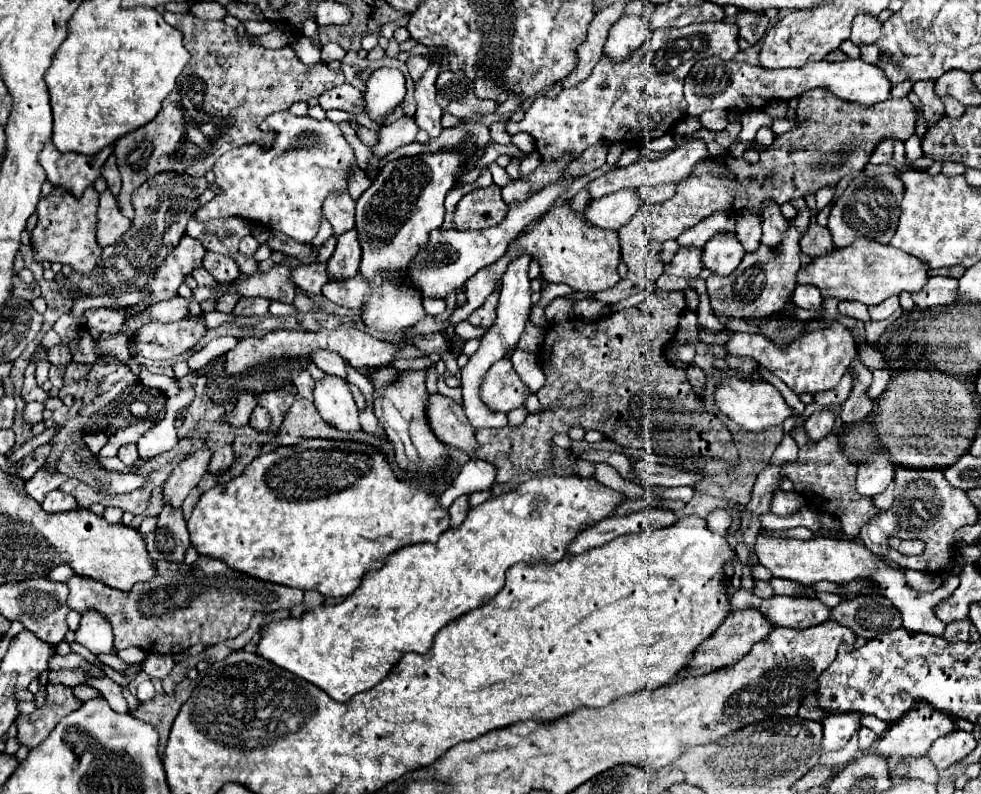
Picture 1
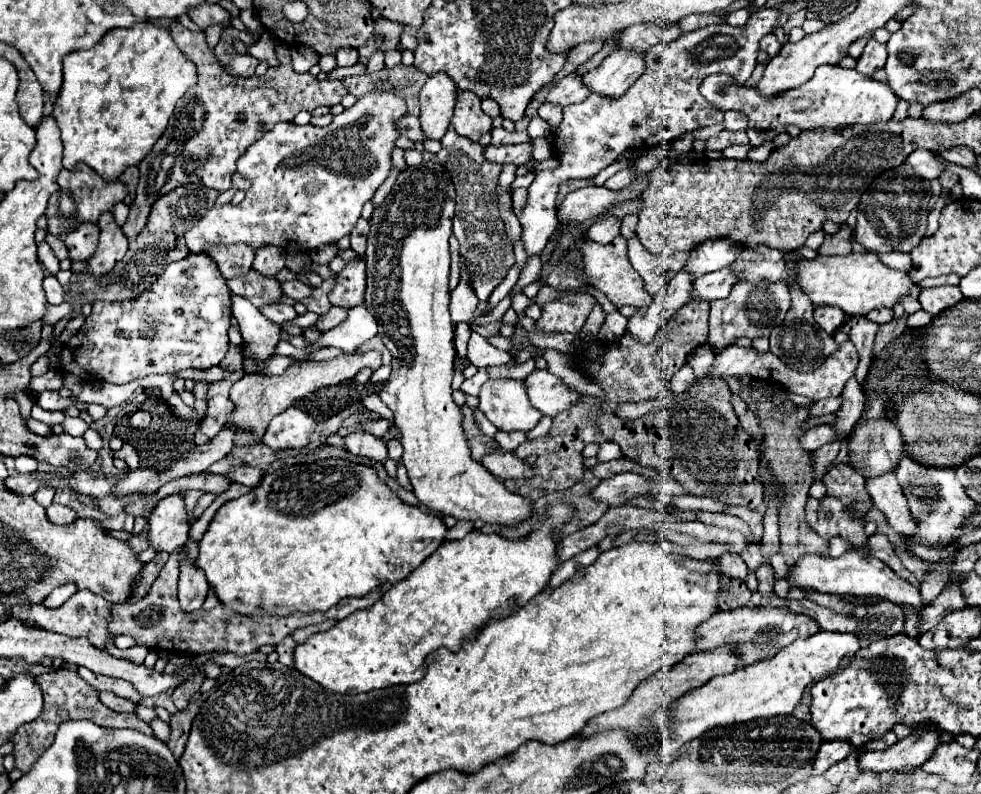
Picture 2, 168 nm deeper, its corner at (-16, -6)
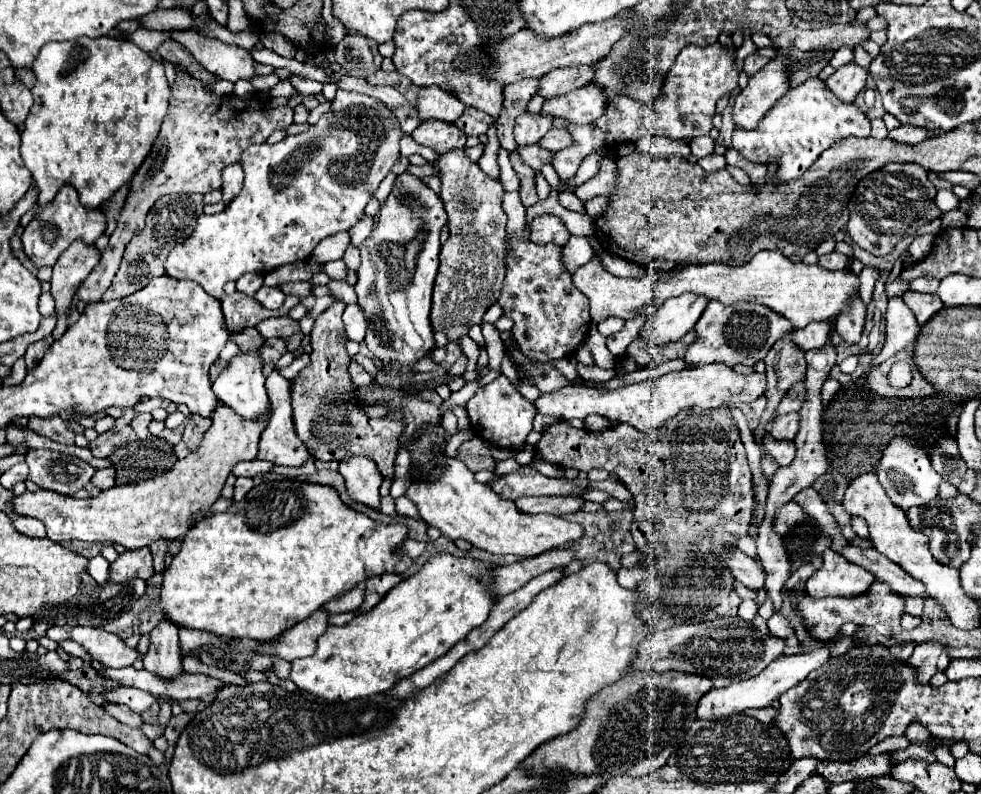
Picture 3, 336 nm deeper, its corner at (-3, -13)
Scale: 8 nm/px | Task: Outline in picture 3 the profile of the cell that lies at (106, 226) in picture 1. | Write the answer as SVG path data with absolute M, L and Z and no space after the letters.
M73 242L53 266L53 286L51 296L57 302L57 326L53 338L59 340L69 326L69 306L81 282L97 266L101 252L95 246L83 246L83 242Z

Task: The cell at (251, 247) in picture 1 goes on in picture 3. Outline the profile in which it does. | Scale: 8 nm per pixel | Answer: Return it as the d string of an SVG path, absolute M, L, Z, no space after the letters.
M243 274L235 284L237 284L239 292L243 292L247 296L253 296L263 286L263 276L259 276L259 274Z

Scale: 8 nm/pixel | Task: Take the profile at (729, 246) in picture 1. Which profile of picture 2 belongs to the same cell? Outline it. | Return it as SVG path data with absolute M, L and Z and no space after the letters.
M726 265L722 269L718 269L718 271L706 273L706 275L696 279L696 283L694 283L694 299L706 299L706 301L722 299L732 291L732 287L736 283L738 283L738 279L736 279L734 269L730 265Z

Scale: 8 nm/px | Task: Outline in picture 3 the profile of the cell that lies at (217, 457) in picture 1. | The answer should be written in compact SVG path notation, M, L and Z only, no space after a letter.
M237 478L237 482L235 482L235 496L233 496L233 502L243 500L243 496L245 496L253 486L255 486L255 484L253 484L251 478Z

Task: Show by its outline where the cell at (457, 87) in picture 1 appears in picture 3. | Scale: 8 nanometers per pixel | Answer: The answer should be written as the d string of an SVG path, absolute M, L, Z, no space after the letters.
M427 120L421 122L413 132L411 138L427 148L433 148L435 152L443 154L453 148L465 148L465 134L459 134L453 124L439 122L439 120Z

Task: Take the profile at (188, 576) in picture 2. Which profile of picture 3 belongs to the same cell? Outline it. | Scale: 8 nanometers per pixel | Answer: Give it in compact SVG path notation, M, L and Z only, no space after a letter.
M159 622L159 626L151 632L151 646L143 658L143 664L147 672L165 680L183 674L177 626L171 626L169 622Z

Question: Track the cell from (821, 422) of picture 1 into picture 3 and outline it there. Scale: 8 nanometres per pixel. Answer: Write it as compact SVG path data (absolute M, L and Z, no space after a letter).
M765 438L763 440L763 450L769 458L773 458L779 466L789 466L791 460L795 458L795 444L791 440L773 440Z

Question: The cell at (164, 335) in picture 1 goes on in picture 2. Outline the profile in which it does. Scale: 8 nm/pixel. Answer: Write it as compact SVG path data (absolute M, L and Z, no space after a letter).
M188 255L170 263L156 283L132 301L96 301L92 315L62 349L60 367L84 381L108 381L116 385L152 373L176 373L180 369L210 369L220 365L230 343L230 307L226 279L210 255Z

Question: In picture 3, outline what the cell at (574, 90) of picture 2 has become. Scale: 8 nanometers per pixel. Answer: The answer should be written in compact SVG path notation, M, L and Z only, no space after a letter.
M523 112L521 116L517 116L513 130L517 148L539 144L539 140L549 132L549 128L551 128L551 118L543 118L543 114L529 116L527 112Z

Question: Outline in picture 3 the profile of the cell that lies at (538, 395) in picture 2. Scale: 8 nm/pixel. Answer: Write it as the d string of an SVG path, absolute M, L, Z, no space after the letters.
M715 362L711 366L685 368L681 372L669 372L659 378L651 378L639 384L621 386L615 390L607 388L589 388L583 384L569 384L555 394L541 394L535 402L539 414L555 416L555 418L585 418L589 414L599 414L607 420L617 420L633 426L639 432L657 432L665 426L665 422L677 416L681 410L699 406L699 408L719 408L723 404L737 402L753 402L765 392L765 374L753 372L749 376L741 376L735 370Z

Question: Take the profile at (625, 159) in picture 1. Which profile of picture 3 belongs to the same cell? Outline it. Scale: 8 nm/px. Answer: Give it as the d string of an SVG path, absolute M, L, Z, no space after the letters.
M595 196L595 198L591 198L591 200L585 204L585 212L587 212L591 218L599 218L599 216L605 212L607 204L609 204L609 198L607 198L607 196Z

